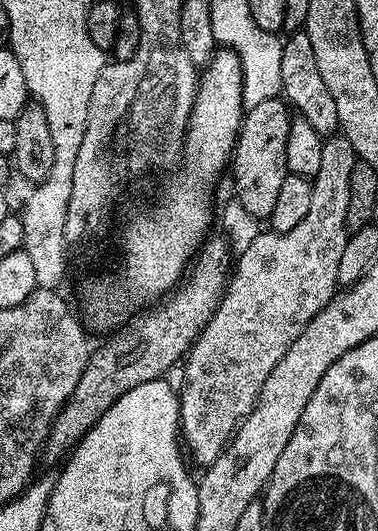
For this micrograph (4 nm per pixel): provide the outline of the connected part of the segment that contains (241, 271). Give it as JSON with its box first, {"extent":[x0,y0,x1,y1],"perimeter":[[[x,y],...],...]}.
{"extent":[181,132,357,468],"perimeter":[[[337,132],[325,137],[322,168],[318,168],[312,182],[310,212],[306,212],[306,220],[285,234],[261,232],[256,239],[250,240],[245,250],[239,251],[220,306],[204,325],[203,332],[196,338],[183,363],[181,433],[187,451],[189,448],[200,467],[207,468],[225,450],[237,427],[256,406],[258,392],[262,392],[266,376],[274,372],[274,364],[286,356],[302,327],[318,316],[318,312],[322,312],[322,308],[326,308],[328,301],[337,293],[338,263],[342,261],[342,251],[346,248],[350,233],[346,220],[346,212],[350,208],[350,176],[357,160],[350,140],[343,134]]]}

